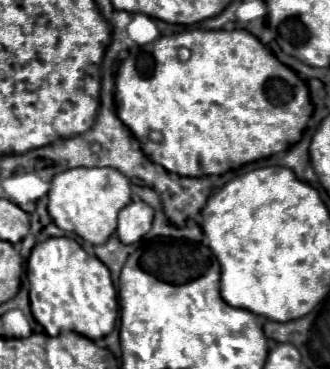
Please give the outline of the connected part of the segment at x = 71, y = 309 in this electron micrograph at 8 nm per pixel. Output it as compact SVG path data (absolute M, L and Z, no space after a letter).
M47 238L45 242L35 244L27 260L27 278L31 284L29 302L33 318L49 336L57 336L61 330L73 330L85 338L99 340L115 328L119 304L109 270L97 256L87 254L75 240Z

